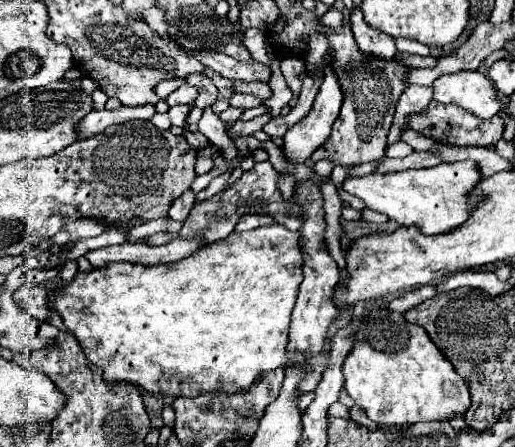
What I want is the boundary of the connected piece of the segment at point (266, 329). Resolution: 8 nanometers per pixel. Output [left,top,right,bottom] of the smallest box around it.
[53,223,301,397]

